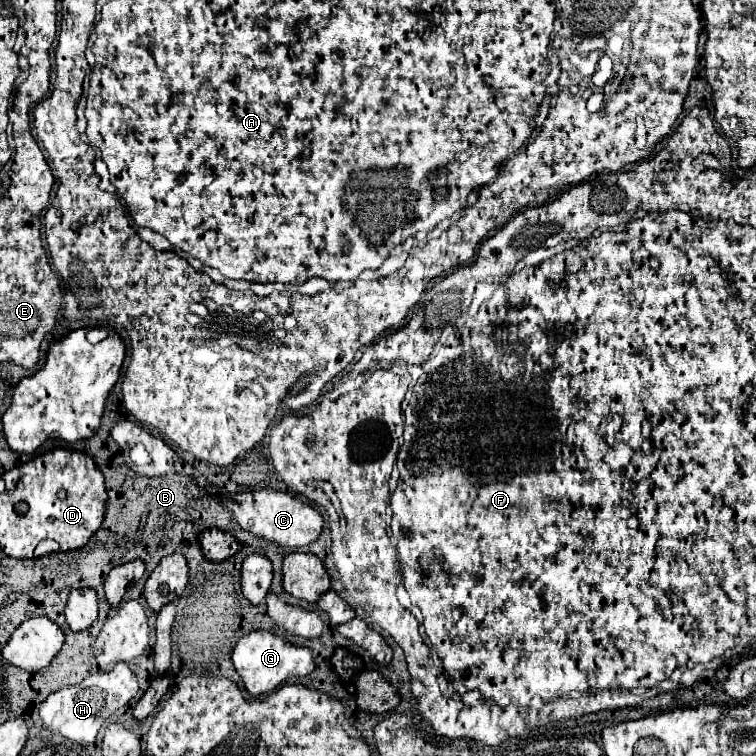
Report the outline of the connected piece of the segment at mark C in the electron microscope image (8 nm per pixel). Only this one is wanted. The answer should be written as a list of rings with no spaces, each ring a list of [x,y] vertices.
[[[259,489],[259,491],[247,491],[247,493],[237,493],[231,499],[229,505],[235,521],[243,531],[249,531],[257,537],[263,537],[279,547],[305,547],[311,545],[323,527],[323,517],[319,511],[309,507],[297,497],[291,497],[287,493],[275,491],[275,489]]]

